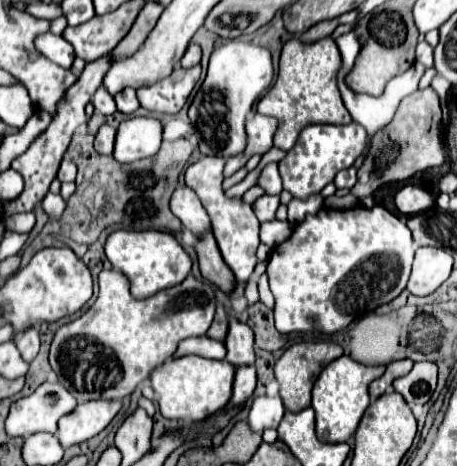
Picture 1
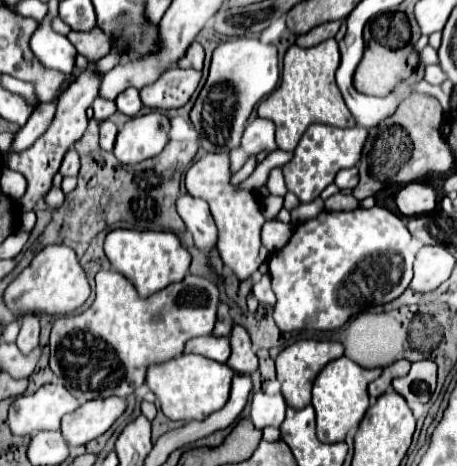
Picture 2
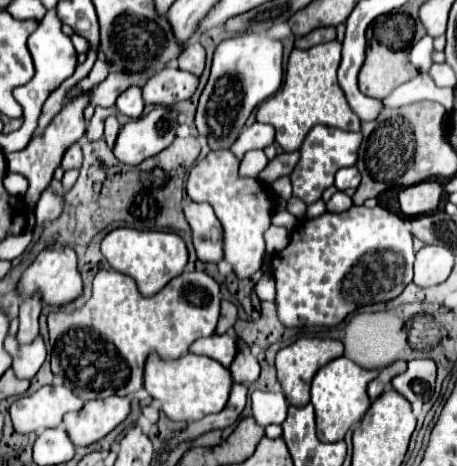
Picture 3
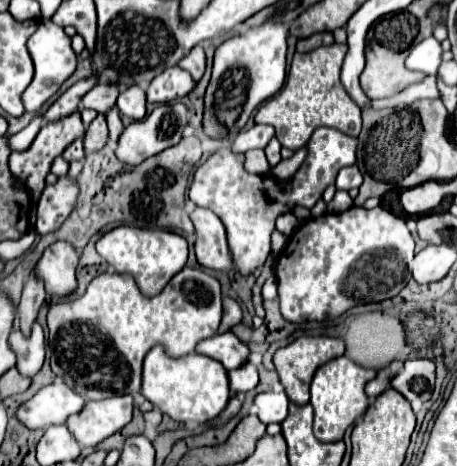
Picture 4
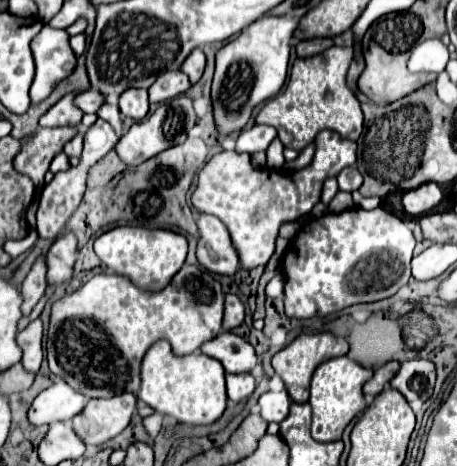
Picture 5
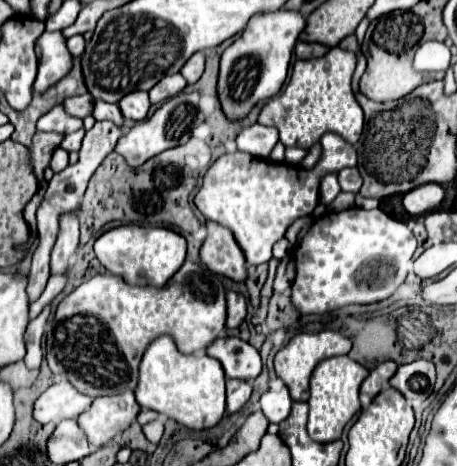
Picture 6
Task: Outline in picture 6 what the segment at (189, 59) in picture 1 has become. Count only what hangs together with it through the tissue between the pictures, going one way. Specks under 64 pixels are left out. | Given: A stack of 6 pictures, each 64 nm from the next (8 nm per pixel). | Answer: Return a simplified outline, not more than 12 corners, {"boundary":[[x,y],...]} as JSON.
{"boundary":[[196,52],[180,70],[188,84],[204,72],[204,54]]}

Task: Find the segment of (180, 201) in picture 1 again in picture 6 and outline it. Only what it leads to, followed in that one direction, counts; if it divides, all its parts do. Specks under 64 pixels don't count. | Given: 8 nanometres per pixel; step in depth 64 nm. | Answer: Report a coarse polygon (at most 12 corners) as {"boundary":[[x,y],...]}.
{"boundary":[[206,220],[200,246],[208,270],[246,280],[246,260],[232,232]]}

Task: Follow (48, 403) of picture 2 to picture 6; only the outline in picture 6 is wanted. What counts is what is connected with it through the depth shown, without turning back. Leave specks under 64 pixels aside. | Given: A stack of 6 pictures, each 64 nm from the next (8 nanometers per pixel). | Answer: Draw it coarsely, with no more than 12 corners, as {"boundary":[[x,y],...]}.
{"boundary":[[58,380],[34,402],[34,420],[76,418],[92,398]]}

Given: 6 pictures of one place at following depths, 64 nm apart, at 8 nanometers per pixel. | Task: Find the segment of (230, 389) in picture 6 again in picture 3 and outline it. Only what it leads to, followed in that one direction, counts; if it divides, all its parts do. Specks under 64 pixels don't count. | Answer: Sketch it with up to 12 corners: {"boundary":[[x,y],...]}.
{"boundary":[[240,338],[230,364],[234,382],[252,384],[260,374],[258,360]]}

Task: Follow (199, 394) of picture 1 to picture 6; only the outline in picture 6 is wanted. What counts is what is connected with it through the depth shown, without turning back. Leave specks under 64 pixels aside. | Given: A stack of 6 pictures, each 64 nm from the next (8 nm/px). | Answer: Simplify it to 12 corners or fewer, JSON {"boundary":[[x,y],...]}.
{"boundary":[[156,338],[140,362],[136,400],[178,424],[216,426],[224,370]]}

